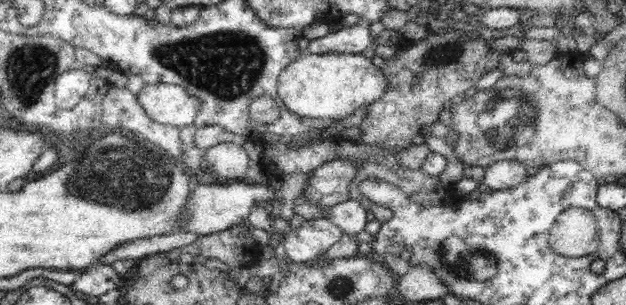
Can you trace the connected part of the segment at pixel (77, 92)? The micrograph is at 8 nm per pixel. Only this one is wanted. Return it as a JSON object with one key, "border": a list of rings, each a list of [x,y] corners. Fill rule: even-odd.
{"border":[[[81,69],[65,71],[55,83],[55,103],[58,109],[71,110],[90,88],[91,74]]]}

